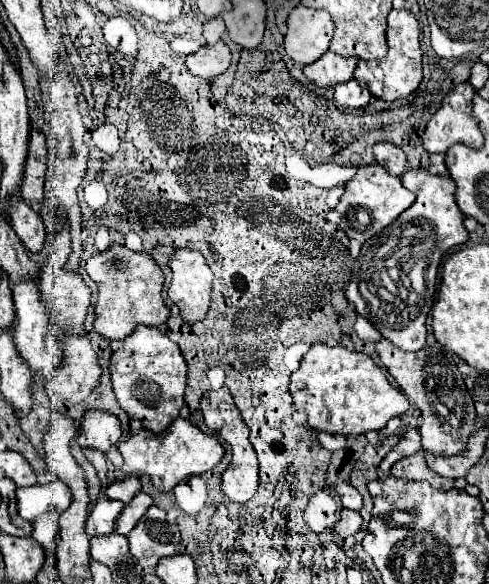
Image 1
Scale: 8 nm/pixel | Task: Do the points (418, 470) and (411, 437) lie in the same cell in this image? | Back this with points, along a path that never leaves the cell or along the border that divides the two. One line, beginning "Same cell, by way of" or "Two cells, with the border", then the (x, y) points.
Two cells, with the border (390, 472), (390, 469), (393, 467), (393, 464), (395, 464), (396, 461), (399, 461), (401, 458), (416, 454), (417, 452), (423, 450)

